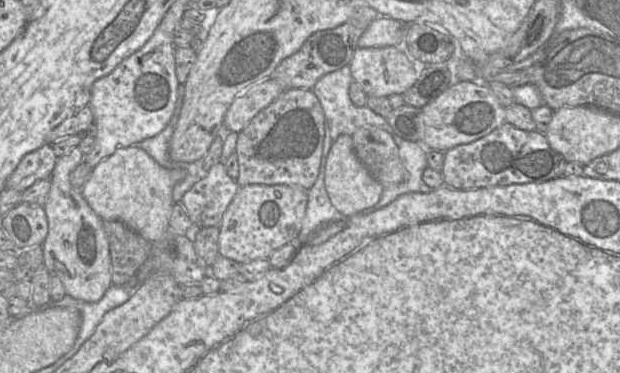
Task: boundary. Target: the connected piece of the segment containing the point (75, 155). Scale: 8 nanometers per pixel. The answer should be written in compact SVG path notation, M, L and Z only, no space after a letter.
M75 147L69 153L58 157L56 160L50 177L49 194L43 207L48 221L48 234L42 244L42 248L44 265L47 267L50 276L53 274L60 278L67 295L85 302L97 302L113 284L111 255L102 220L87 204L81 190L75 188L70 182L71 173L84 160L84 156L80 149Z

